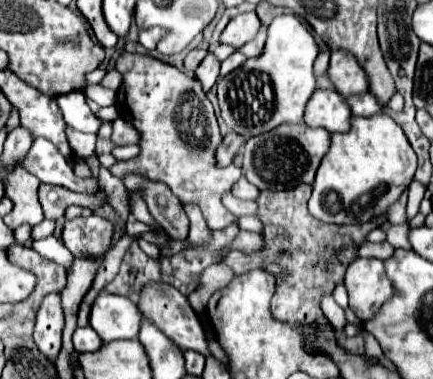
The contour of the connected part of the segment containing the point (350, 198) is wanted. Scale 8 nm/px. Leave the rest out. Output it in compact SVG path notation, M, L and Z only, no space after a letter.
M386 114L350 118L350 132L332 134L330 150L316 172L310 198L310 214L328 224L364 224L382 216L392 202L408 188L416 172L416 154L402 128Z

